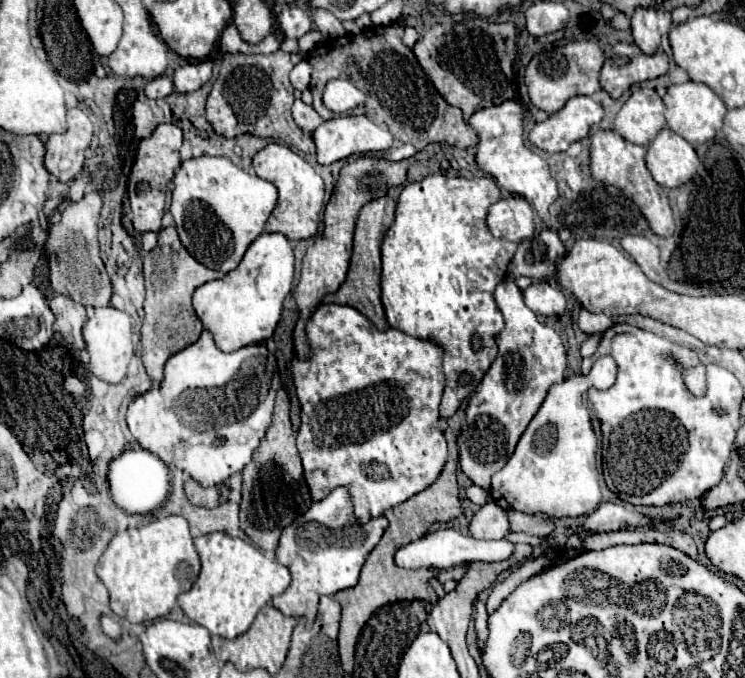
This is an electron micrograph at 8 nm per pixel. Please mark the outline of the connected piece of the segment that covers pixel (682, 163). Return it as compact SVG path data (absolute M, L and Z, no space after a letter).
M669 127L661 129L653 139L645 161L653 179L665 189L687 183L701 163L693 145L687 143L681 135L673 133Z

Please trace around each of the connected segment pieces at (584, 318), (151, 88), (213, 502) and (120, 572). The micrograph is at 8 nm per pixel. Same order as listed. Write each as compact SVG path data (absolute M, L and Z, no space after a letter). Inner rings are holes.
M581 309L581 313L579 313L579 327L587 335L591 335L591 333L603 333L611 325L613 325L611 319L607 315L603 315L603 313L591 313L587 309Z
M165 75L151 79L147 83L147 89L145 89L145 95L149 99L161 99L161 97L167 97L169 93L173 93L173 81Z
M193 479L185 481L185 495L193 505L201 505L201 507L217 507L225 499L221 485L219 487L201 487Z
M171 515L171 517L161 517L161 519L155 519L155 521L151 521L151 523L147 523L147 525L145 525L145 527L139 527L139 529L129 529L129 531L123 531L123 533L117 533L117 535L115 535L115 537L113 537L113 539L111 539L111 541L109 541L109 547L107 547L107 549L105 549L105 553L103 553L103 555L101 555L101 559L99 559L99 563L97 563L97 577L99 577L99 579L101 579L101 581L103 581L103 583L105 583L105 587L107 587L107 589L109 589L109 597L111 597L111 603L109 603L109 605L111 605L111 611L113 611L113 613L115 613L115 615L119 615L119 617L123 617L123 619L127 619L127 621L129 621L129 623L145 623L145 621L153 621L153 619L157 619L157 617L165 617L165 615L167 615L167 613L169 613L169 611L171 611L171 609L173 609L173 605L175 605L175 601L177 601L177 595L179 595L179 593L181 593L181 591L187 591L187 589L191 589L191 585L193 585L193 581L195 581L195 579L197 579L197 575L199 575L199 571L201 571L201 563L199 563L199 561L197 561L197 559L199 559L199 555L197 555L197 551L195 551L195 547L193 547L193 539L191 539L191 535L189 535L189 525L187 525L187 521L185 521L185 519L183 519L183 517L179 517L179 515ZM179 567L189 567L189 569L185 569L185 571L183 571L183 573L189 573L189 575L191 575L191 573L193 573L193 577L191 577L191 579L181 579L181 577L179 577L179 573L177 573L177 571L179 571Z

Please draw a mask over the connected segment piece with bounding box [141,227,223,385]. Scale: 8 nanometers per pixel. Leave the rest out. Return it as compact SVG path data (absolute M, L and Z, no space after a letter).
M163 227L159 233L159 243L153 251L145 255L143 261L143 273L145 273L145 317L141 327L141 345L143 345L143 363L147 369L147 375L153 379L153 383L161 383L163 379L163 365L165 361L185 349L187 345L195 343L203 331L203 325L199 317L193 311L191 295L193 291L213 279L221 279L223 273L207 269L205 265L197 263L187 249L181 245L179 235L175 227Z

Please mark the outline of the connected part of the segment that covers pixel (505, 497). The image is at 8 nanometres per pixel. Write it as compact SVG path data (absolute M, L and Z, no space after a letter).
M573 373L559 385L553 385L525 429L519 445L507 465L495 473L491 485L493 501L509 511L523 511L527 515L545 513L547 517L579 517L591 513L601 503L597 481L597 437L591 427L587 409L589 377Z

